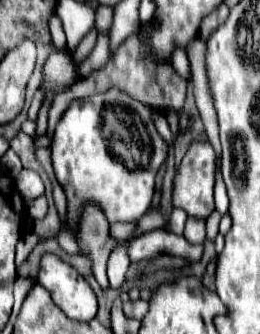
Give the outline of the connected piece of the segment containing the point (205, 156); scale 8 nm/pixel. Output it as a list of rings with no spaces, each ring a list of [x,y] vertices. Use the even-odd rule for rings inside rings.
[[[194,142],[182,160],[174,180],[174,206],[184,208],[188,216],[208,218],[214,210],[214,150],[210,144]]]

